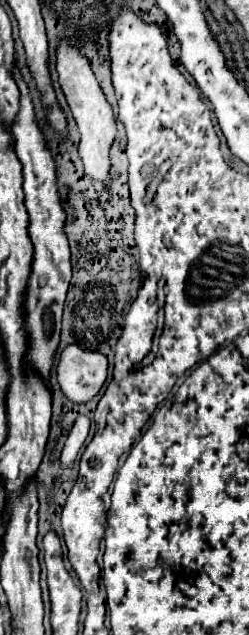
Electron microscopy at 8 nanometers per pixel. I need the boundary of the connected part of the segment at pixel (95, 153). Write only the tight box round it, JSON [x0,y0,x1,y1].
[57,39,117,187]

